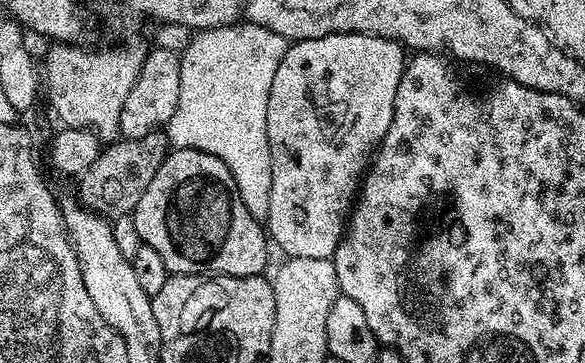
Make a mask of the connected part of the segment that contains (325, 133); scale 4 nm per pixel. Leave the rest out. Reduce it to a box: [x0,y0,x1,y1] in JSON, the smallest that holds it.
[264,34,407,260]

